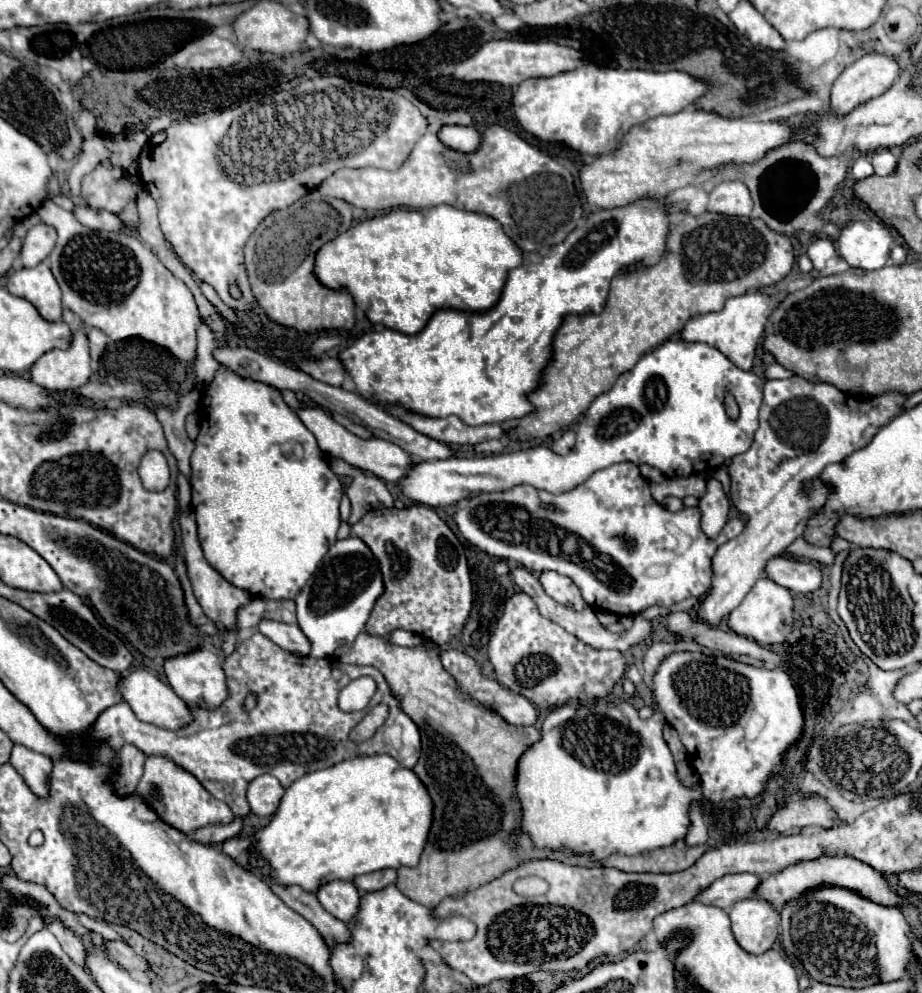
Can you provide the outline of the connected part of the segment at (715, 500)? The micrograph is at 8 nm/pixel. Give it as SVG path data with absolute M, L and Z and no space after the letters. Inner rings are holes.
M710 478L706 481L706 495L700 499L698 509L702 513L702 529L708 537L716 539L724 523L728 521L730 501L719 481Z

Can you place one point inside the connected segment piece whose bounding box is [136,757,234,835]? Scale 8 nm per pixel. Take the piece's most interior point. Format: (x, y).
(176, 796)

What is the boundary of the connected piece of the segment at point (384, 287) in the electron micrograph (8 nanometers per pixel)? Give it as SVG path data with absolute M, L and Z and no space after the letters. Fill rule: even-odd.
M438 205L424 211L396 207L384 215L358 221L332 241L326 241L320 247L320 253L316 253L314 273L328 289L348 289L356 307L366 311L366 317L372 323L414 335L426 325L436 309L490 309L502 293L508 271L520 263L522 251L506 237L500 223L488 215L460 211L450 205Z

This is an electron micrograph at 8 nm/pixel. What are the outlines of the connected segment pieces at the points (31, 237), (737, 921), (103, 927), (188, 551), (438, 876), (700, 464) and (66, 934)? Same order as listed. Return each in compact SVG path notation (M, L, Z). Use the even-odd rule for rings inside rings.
M44 223L34 225L22 243L22 251L20 251L20 259L22 259L22 267L32 267L38 265L40 261L44 261L52 247L56 243L56 231Z
M762 899L738 901L730 911L734 939L750 955L772 949L778 937L778 919L778 911Z
M81 913L77 914L77 918L83 926L85 926L90 930L99 932L104 938L108 940L122 941L122 938L118 935L117 932L113 930L113 928L109 924L105 922L97 921Z
M182 511L180 513L180 535L182 535L182 551L184 551L184 561L188 567L188 577L192 581L192 589L194 595L200 603L200 607L204 609L204 615L220 629L222 639L222 651L224 655L230 655L236 649L236 617L238 617L238 609L246 603L250 603L252 595L232 583L228 583L216 569L212 569L212 565L208 565L208 561L204 561L204 553L200 549L200 541L198 541L198 529L196 529L196 515L194 511Z
M360 633L352 645L342 645L336 649L336 657L342 663L354 665L372 665L380 669L392 689L392 693L400 699L404 713L418 725L422 737L422 755L414 767L414 773L422 779L434 799L434 825L426 849L418 867L400 867L396 887L412 901L434 909L444 897L460 897L460 893L468 893L468 889L476 889L494 877L500 877L504 871L516 867L524 859L540 859L550 857L564 861L568 865L594 865L594 861L586 855L572 855L568 851L544 851L536 849L526 835L516 835L516 845L506 845L506 839L520 823L520 805L514 793L514 771L518 757L524 749L540 739L536 727L518 727L506 723L496 711L482 707L470 695L462 693L456 681L444 671L440 661L442 649L430 641L424 641L416 647L398 647L388 639L372 637L368 633Z
M666 341L646 353L634 369L622 373L614 387L596 397L586 411L584 419L576 427L576 445L570 449L568 455L556 455L552 449L538 445L514 453L490 455L490 457L452 457L444 461L418 461L412 463L408 473L398 481L398 487L406 499L412 499L422 505L430 507L448 507L470 495L478 495L484 491L506 491L514 485L532 485L536 489L546 489L550 493L564 493L574 489L576 485L584 483L594 471L604 469L614 463L632 461L634 465L648 463L660 469L666 477L688 477L694 471L716 469L726 459L744 453L752 439L754 431L758 429L758 409L762 405L762 379L756 377L752 371L742 371L740 367L732 365L724 353L720 353L712 345L704 343L688 343L688 341ZM730 393L738 407L740 417L730 421L724 411L724 395Z
M60 921L50 923L48 929L50 929L50 933L60 941L64 953L68 953L68 957L72 959L72 963L80 965L80 967L88 973L88 967L84 965L84 961L86 961L86 947L84 947L82 939L80 939L76 933L72 933L70 929L66 929Z

